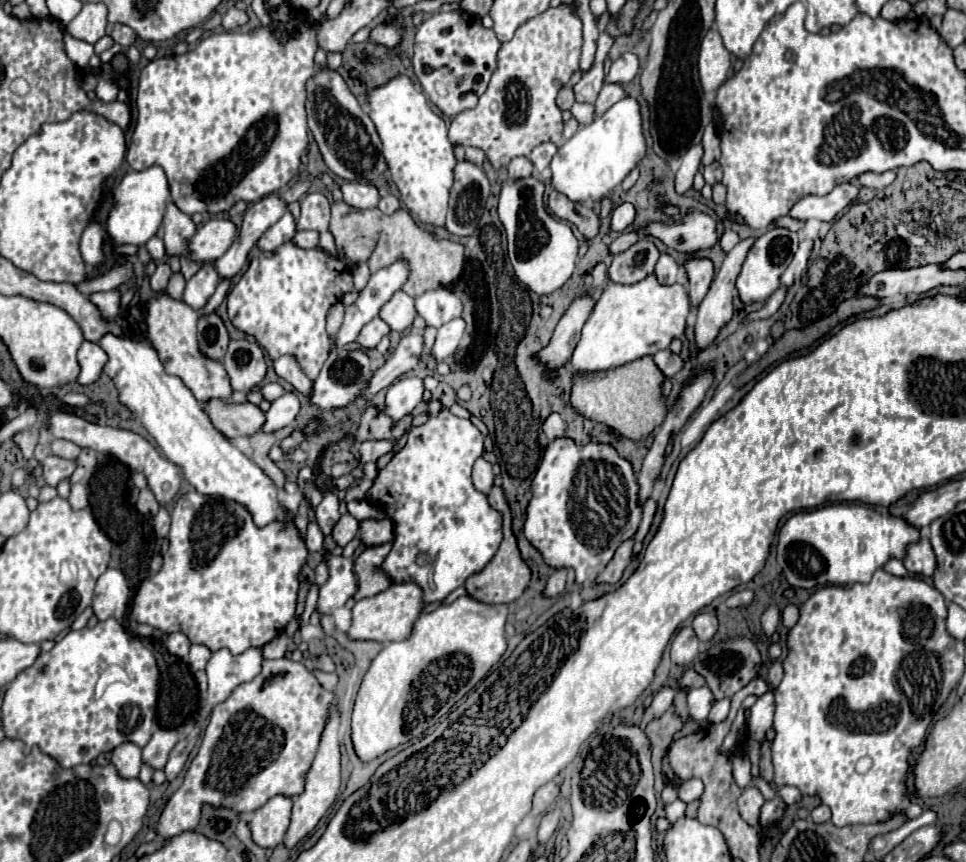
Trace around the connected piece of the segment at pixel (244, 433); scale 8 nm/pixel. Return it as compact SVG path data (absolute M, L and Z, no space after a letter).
M211 399L205 403L205 413L227 439L249 437L257 433L265 421L263 411L251 403L233 403L223 399Z

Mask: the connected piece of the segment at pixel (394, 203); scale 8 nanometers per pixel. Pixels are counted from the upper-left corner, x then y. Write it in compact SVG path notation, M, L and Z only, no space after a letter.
M385 195L385 197L381 197L381 201L379 201L379 209L383 211L383 213L387 213L387 215L391 215L391 213L395 213L397 209L399 209L399 199L395 197L395 195Z

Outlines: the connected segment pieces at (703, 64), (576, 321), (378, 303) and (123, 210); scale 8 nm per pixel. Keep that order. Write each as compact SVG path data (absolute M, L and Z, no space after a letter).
M713 27L703 43L701 43L701 51L699 51L699 79L701 79L701 87L705 93L713 93L717 91L717 87L727 79L729 69L731 69L731 53L725 49L723 39L719 35L719 31Z
M589 295L577 297L571 303L567 313L557 323L549 345L545 345L539 351L539 361L543 361L543 365L547 365L547 369L561 369L571 361L571 353L575 351L579 333L589 317L589 311L593 309L593 305L595 305L595 301Z
M397 261L389 269L373 273L369 283L359 293L359 299L345 309L343 325L333 337L335 347L345 347L353 343L363 325L369 323L379 313L383 303L387 303L397 289L401 289L401 285L407 281L407 275L409 269L405 261Z
M159 165L147 167L143 171L129 171L121 179L121 183L113 189L115 203L113 203L111 211L109 211L107 233L117 243L131 243L131 245L147 243L161 227L167 197L169 197L167 177L165 177L163 169L159 169Z

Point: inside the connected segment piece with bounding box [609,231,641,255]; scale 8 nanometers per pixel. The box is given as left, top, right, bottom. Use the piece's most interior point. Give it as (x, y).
(625, 240)

